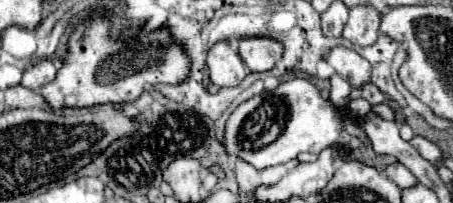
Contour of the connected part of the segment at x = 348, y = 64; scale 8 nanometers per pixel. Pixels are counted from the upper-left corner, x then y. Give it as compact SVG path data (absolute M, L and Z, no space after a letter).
M335 46L329 54L327 54L327 62L335 68L335 72L345 78L351 86L359 86L369 82L369 74L371 74L371 64L359 56L353 48L345 48L345 46Z

